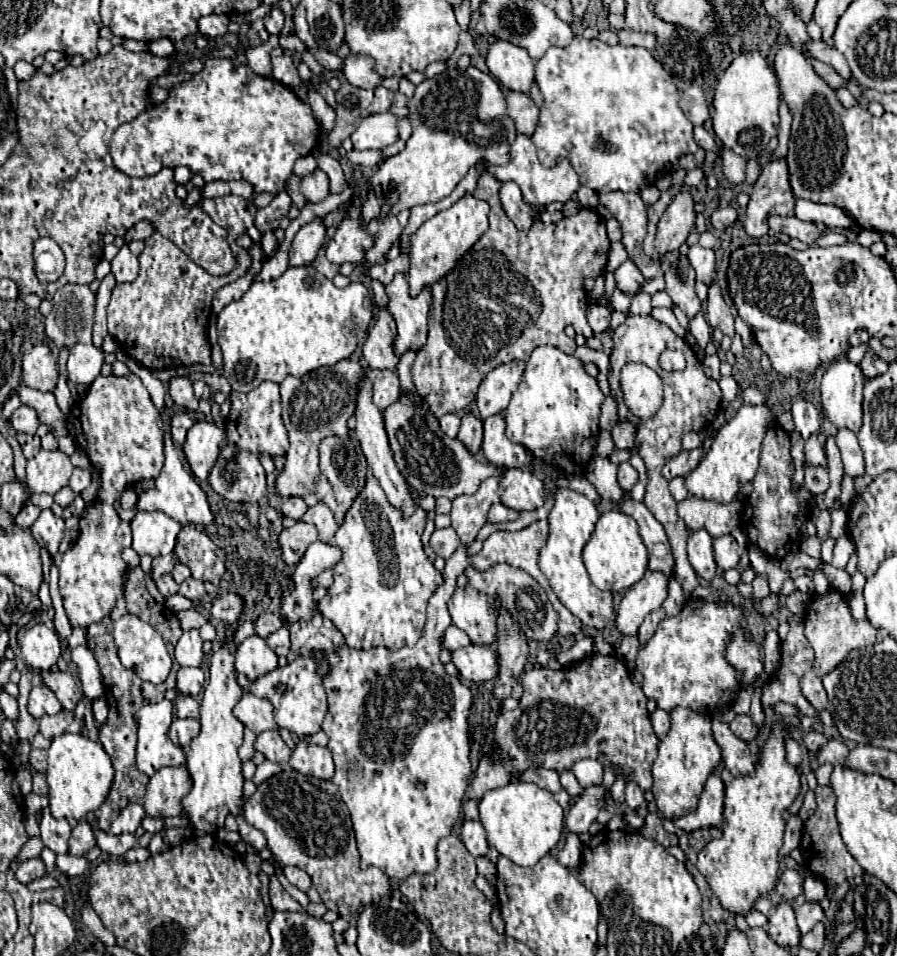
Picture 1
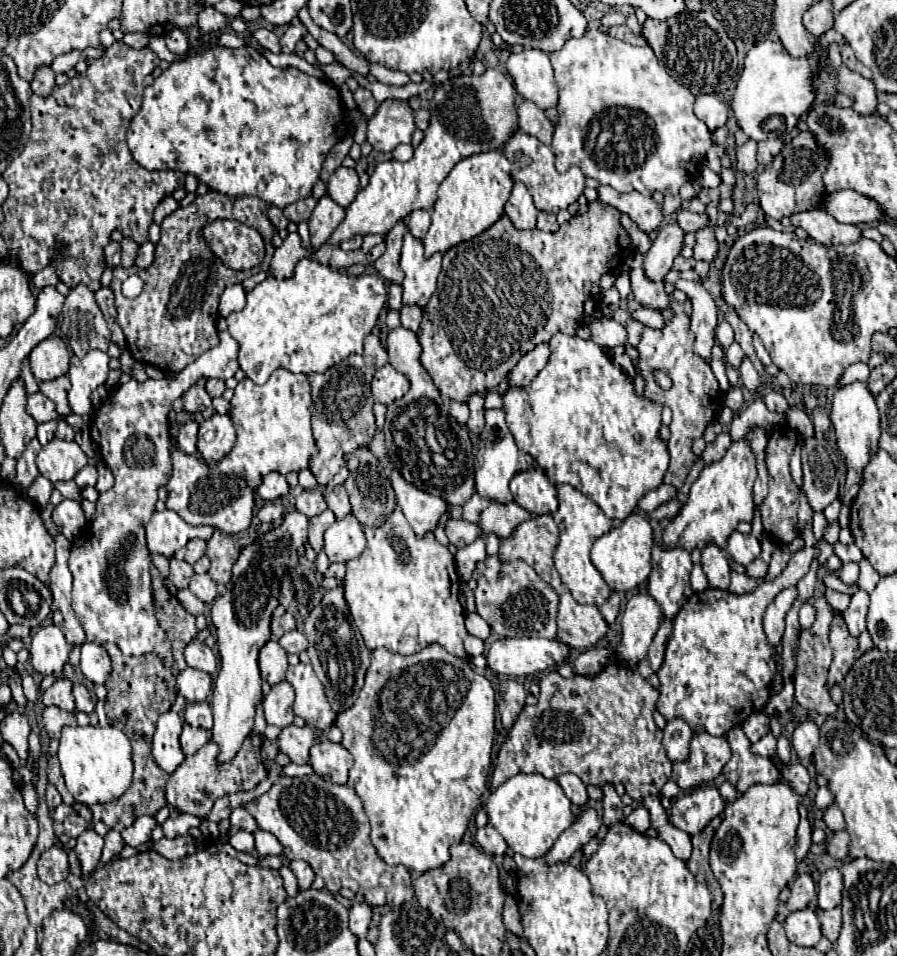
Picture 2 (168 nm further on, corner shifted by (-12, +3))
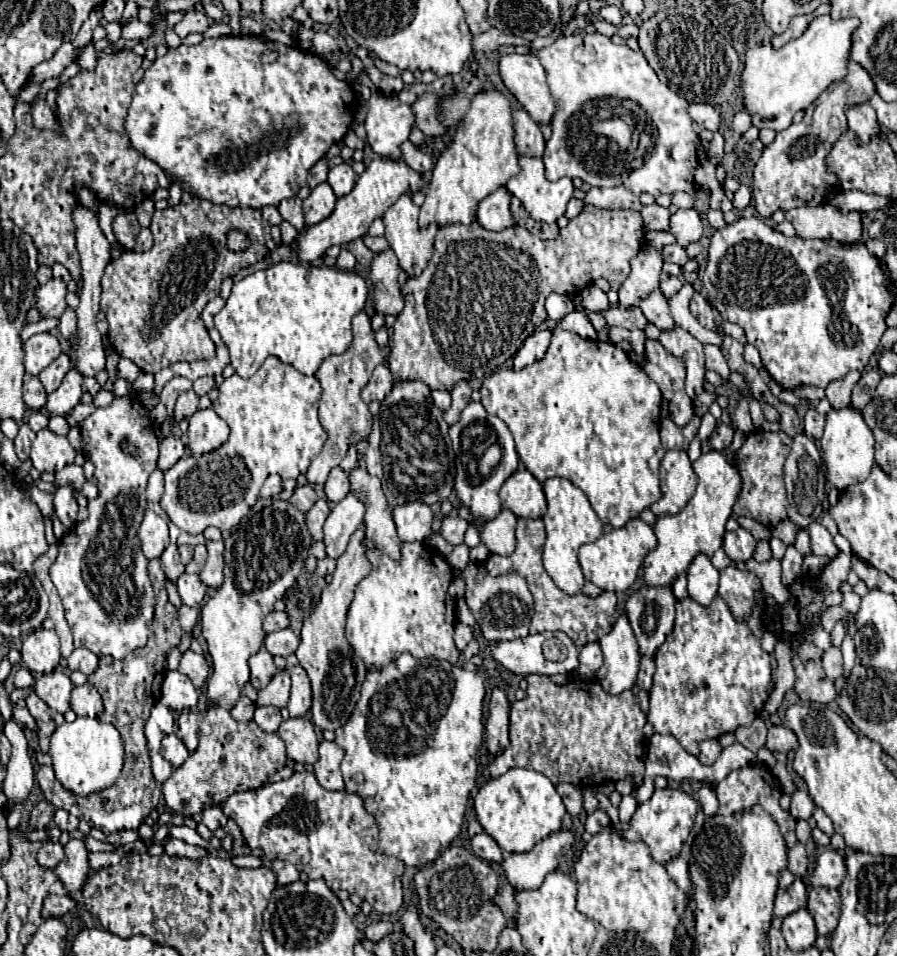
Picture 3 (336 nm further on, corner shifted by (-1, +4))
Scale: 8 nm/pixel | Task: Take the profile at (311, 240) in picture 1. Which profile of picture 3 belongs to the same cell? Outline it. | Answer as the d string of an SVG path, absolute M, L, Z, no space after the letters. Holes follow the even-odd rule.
M328 183L318 185L316 189L312 189L312 193L304 199L304 217L306 217L306 225L312 227L320 221L324 221L326 217L332 215L336 207L336 197L334 191L330 189Z

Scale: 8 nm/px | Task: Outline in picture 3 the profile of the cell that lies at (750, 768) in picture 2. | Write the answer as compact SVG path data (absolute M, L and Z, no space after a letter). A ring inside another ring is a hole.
M750 765L750 767L742 767L742 769L734 769L728 773L728 777L724 781L720 781L716 787L714 787L716 795L718 795L718 801L720 801L720 815L730 815L730 813L736 813L736 811L742 811L746 807L752 807L754 803L760 803L772 817L774 821L780 825L782 833L784 833L784 839L786 839L786 845L794 845L796 843L796 835L794 835L794 827L796 827L796 819L782 811L780 805L778 805L778 799L782 795L780 787L778 787L778 781L772 777L772 773L760 765Z

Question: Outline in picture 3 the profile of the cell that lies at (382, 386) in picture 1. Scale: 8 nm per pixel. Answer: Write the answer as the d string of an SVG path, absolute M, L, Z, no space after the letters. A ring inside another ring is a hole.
M378 365L374 369L370 381L362 389L362 399L366 403L370 403L370 401L382 401L390 393L392 385L394 385L394 377L392 377L390 369L386 365Z

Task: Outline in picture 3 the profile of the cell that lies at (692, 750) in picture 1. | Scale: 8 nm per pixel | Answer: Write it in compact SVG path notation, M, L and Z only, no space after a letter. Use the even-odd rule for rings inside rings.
M704 739L698 747L700 747L698 759L700 759L702 765L712 765L718 759L718 755L722 753L722 747L720 747L718 739Z

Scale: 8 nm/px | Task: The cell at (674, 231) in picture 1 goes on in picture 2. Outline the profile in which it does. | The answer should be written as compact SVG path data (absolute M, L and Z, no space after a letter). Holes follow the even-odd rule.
M669 222L663 230L659 230L653 246L643 254L643 270L647 280L663 282L665 274L673 266L675 256L683 248L683 236L685 232L675 222Z

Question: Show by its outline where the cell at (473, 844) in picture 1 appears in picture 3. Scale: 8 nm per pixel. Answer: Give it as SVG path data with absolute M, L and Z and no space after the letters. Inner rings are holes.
M478 833L472 837L472 851L480 857L486 859L488 863L498 863L502 861L502 849L498 847L498 843L488 835L488 833Z

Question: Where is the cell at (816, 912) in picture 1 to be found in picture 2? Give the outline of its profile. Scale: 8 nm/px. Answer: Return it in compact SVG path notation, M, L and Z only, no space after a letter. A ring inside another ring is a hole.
M827 868L817 884L819 894L819 908L829 910L841 904L841 890L843 890L843 878L839 868Z

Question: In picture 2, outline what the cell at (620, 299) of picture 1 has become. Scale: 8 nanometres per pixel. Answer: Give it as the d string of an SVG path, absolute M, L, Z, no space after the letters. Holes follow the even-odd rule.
M641 306L641 308L637 308L633 314L635 314L635 318L637 318L641 324L645 324L645 326L649 326L649 328L661 330L661 326L665 326L665 318L663 318L663 314L657 312L657 310L653 310L653 308L645 308L645 306Z

